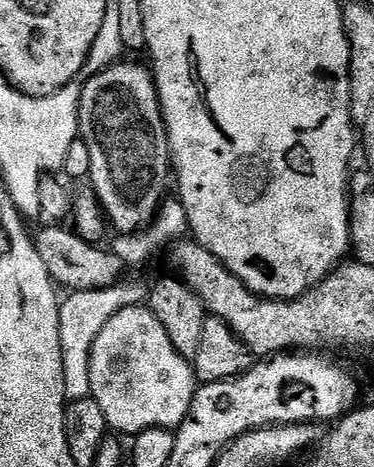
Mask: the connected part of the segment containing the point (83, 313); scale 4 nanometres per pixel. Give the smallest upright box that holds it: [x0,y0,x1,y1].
[61,281,148,402]

